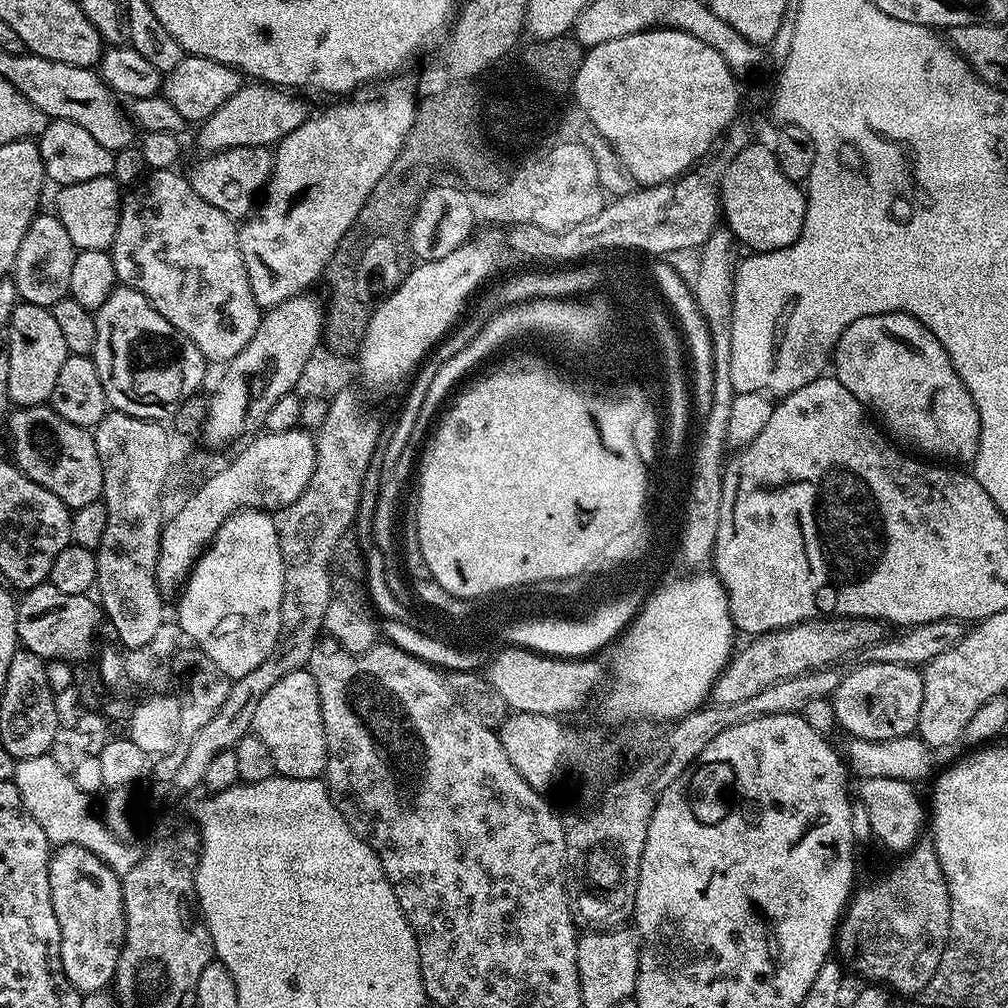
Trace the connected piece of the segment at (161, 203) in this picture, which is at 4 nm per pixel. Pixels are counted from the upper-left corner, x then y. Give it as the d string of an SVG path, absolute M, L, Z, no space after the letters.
M167 168L161 172L149 171L148 180L144 180L132 193L123 197L118 218L118 230L110 255L114 262L117 281L123 287L138 290L198 350L202 350L204 359L217 360L220 366L234 359L254 338L260 325L262 310L250 290L250 280L246 278L246 262L242 262L240 249L240 230L237 221L227 216L218 206L210 206L206 198L194 194L187 175Z

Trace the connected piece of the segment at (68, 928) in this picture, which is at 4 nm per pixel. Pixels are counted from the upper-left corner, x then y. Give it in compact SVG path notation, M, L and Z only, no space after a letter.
M74 844L59 845L52 853L48 869L50 902L54 906L54 918L58 918L58 930L62 934L62 970L82 994L103 992L115 981L118 958L126 934L121 877L87 848L78 848Z

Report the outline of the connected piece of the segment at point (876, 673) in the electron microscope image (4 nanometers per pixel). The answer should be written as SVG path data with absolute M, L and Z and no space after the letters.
M861 663L859 667L849 676L848 673L841 675L840 684L830 697L837 725L844 727L849 737L858 740L889 740L913 735L922 710L923 675L907 664Z

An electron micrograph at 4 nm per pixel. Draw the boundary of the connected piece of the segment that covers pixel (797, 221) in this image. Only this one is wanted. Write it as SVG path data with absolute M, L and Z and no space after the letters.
M759 142L748 144L746 150L730 162L721 180L719 207L723 223L736 235L737 241L753 253L789 248L802 230L807 205L805 189L782 174L775 151Z

